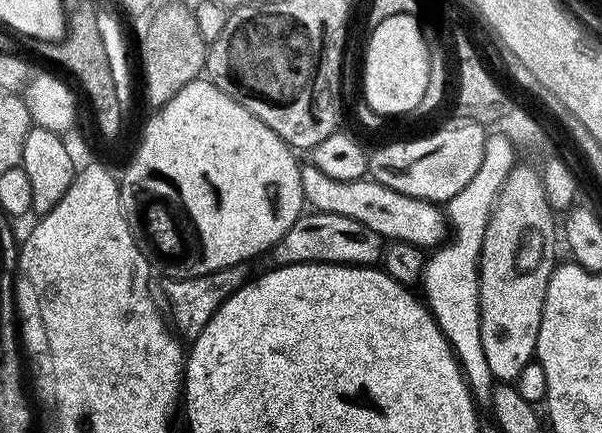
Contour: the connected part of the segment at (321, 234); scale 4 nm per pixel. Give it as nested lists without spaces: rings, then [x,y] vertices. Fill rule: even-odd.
[[[305,212],[282,235],[278,244],[270,250],[271,264],[281,265],[366,265],[375,266],[382,257],[382,238],[366,223],[358,223],[358,219],[346,219],[346,215],[330,215],[329,213]]]

